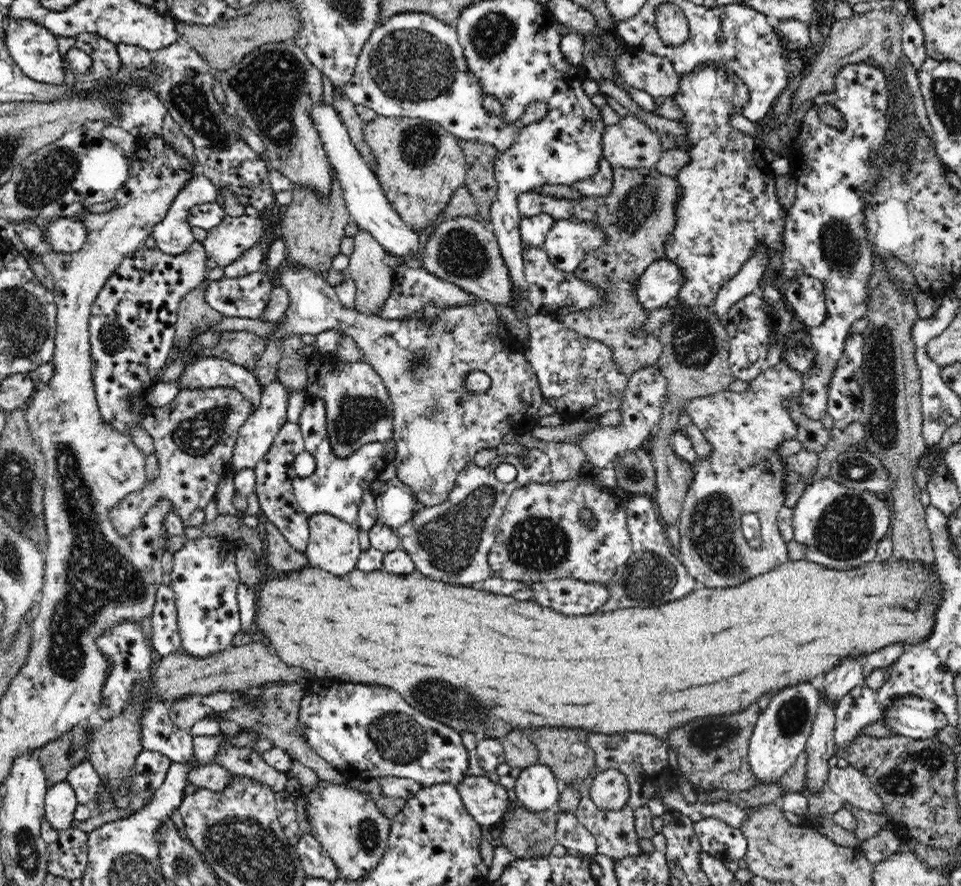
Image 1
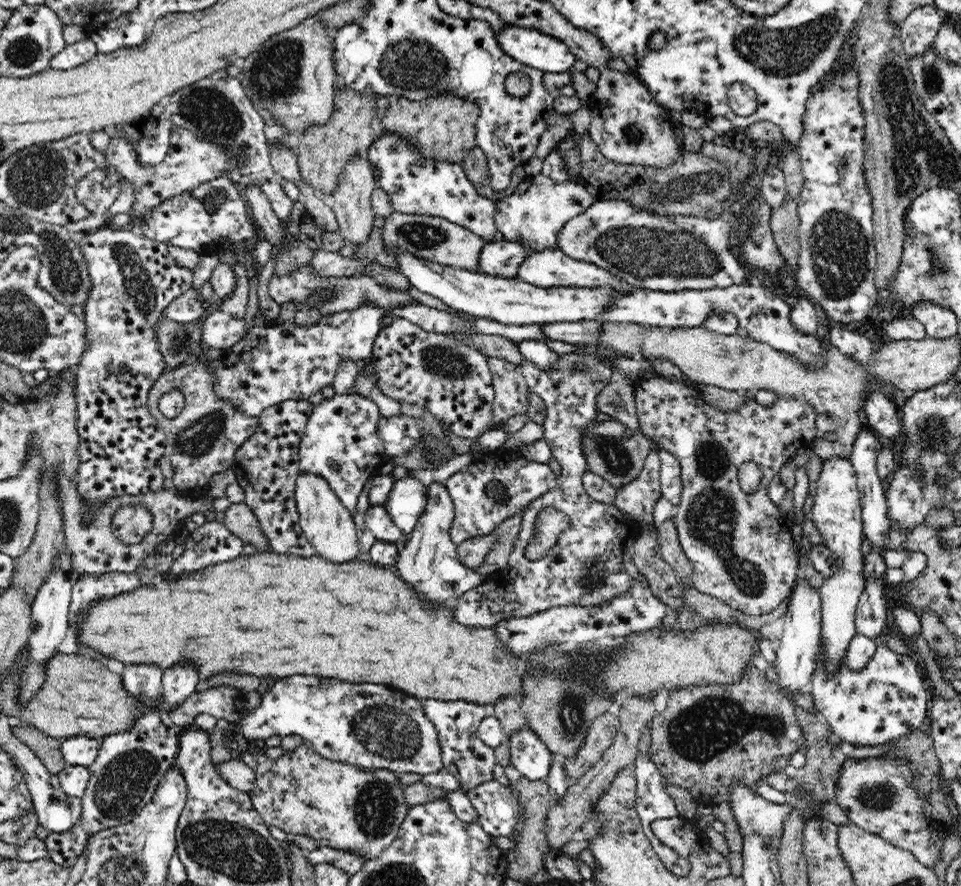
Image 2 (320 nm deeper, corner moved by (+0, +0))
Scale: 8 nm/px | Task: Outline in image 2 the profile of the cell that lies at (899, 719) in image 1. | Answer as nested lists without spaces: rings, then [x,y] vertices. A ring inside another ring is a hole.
[[[878,646],[872,660],[868,661],[862,670],[852,671],[846,665],[846,657],[841,658],[841,670],[828,679],[824,671],[815,666],[812,685],[812,696],[816,714],[828,728],[832,730],[835,739],[843,740],[851,746],[863,744],[876,744],[887,742],[888,739],[898,739],[903,735],[918,730],[926,717],[929,716],[930,692],[927,685],[927,676],[924,676],[918,658],[895,654],[887,647]]]

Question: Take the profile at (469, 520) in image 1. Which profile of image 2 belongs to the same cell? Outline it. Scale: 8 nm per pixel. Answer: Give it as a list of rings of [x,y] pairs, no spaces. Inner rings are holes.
[[[508,449],[484,452],[462,470],[446,480],[446,488],[455,506],[450,540],[456,546],[474,537],[497,530],[506,518],[514,516],[531,500],[557,489],[557,477],[546,463],[534,462]]]

